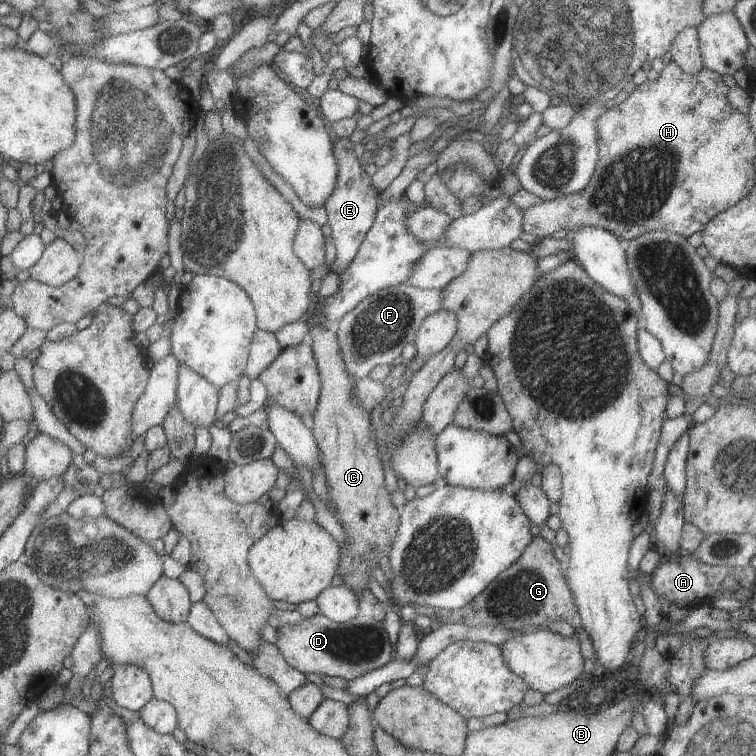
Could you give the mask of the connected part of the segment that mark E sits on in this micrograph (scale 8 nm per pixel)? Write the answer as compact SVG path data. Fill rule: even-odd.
M348 137L334 138L333 152L338 162L338 179L335 192L326 202L328 225L330 225L333 243L336 245L337 256L334 260L333 272L340 275L358 255L362 242L375 222L380 193L371 182L371 177L365 172Z

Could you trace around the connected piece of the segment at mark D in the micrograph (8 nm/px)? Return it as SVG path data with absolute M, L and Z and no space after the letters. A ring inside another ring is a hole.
M319 613L299 624L283 625L278 629L278 638L277 648L295 670L320 677L341 677L346 681L361 678L389 664L394 650L384 622L374 620L373 616L358 616L352 621L336 623Z

